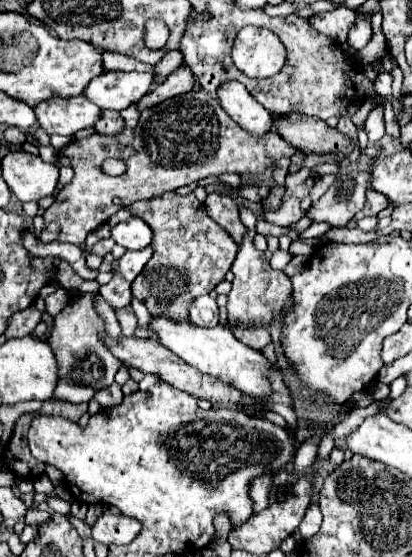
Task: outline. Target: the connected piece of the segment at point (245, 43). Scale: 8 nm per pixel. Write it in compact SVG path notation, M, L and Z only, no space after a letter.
M243 27L233 41L231 55L245 75L277 75L287 61L281 39L263 27Z

